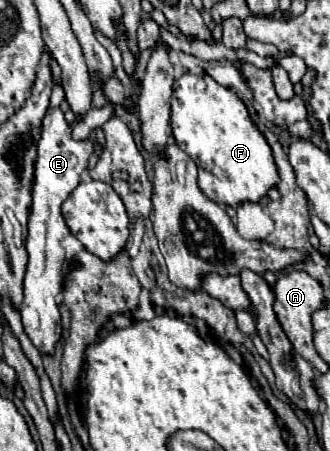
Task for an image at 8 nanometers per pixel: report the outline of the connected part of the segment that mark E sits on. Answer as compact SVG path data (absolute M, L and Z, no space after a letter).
M49 109L43 119L43 133L39 141L39 153L35 163L35 189L33 189L33 209L31 209L31 225L27 235L27 251L29 265L25 271L25 289L23 303L17 307L21 313L23 329L31 343L41 351L41 355L53 355L55 347L61 339L61 317L55 303L55 295L63 287L63 263L65 249L61 241L71 235L67 223L61 213L63 201L69 193L81 183L81 175L87 169L87 161L93 153L91 141L73 141L71 129L61 113L61 109Z

